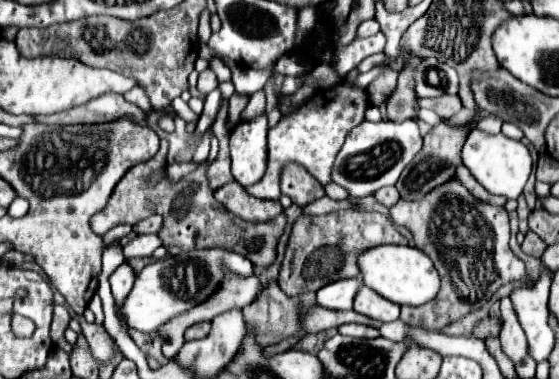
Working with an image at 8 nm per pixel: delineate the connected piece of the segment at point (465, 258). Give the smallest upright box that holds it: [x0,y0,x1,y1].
[390,178,526,330]

